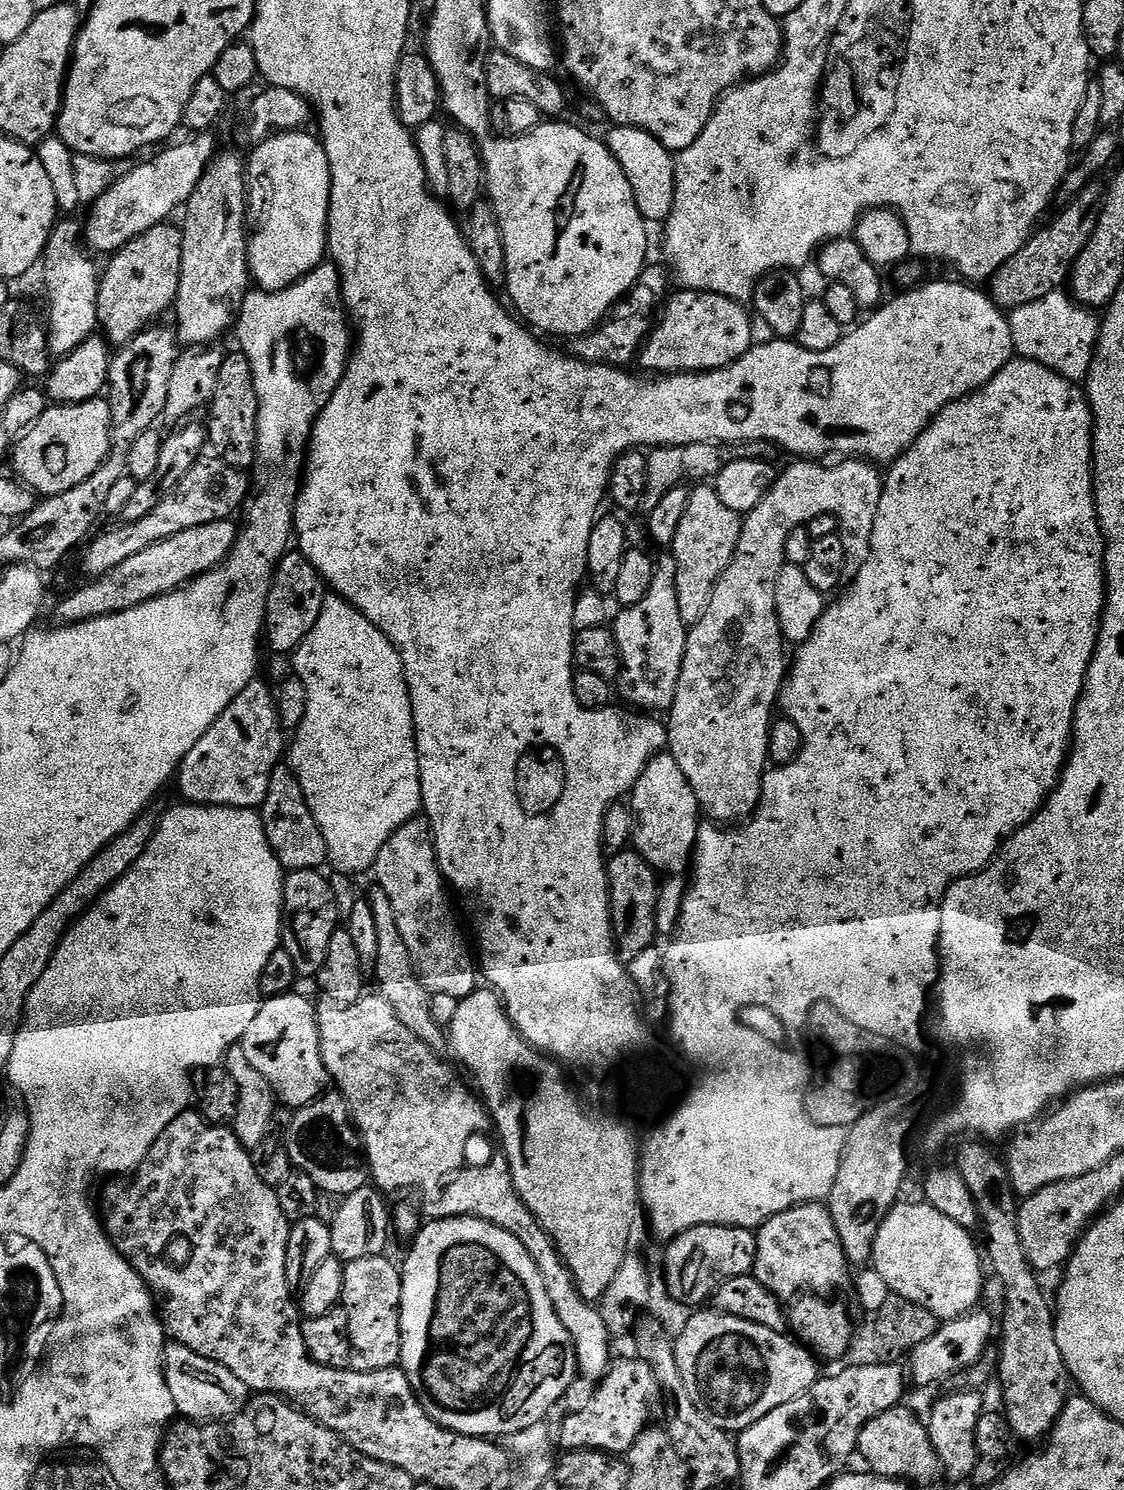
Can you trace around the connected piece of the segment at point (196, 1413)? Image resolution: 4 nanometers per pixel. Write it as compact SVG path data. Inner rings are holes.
M175 1342L165 1347L164 1373L177 1413L185 1421L201 1426L231 1420L247 1406L250 1399L250 1389L237 1376L230 1374L226 1366L210 1358L202 1358L202 1354L194 1354L194 1350Z

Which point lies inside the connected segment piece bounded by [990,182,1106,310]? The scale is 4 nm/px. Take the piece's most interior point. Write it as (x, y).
(1044, 265)

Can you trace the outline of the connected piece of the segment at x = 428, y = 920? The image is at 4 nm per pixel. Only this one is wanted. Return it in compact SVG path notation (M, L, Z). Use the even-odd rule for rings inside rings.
M417 818L406 822L378 850L374 865L375 883L390 898L394 906L394 922L406 950L410 950L416 975L429 993L452 995L458 1001L475 992L478 987L478 960L468 949L468 940L456 921L452 900L448 897L449 885L440 873L440 863L436 857L436 840L427 819Z

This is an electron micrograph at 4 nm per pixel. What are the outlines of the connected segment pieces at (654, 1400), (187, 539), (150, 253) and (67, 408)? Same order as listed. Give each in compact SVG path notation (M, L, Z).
M639 1358L620 1360L611 1365L607 1376L595 1385L596 1393L581 1406L577 1412L572 1412L564 1420L560 1432L558 1428L558 1444L568 1452L606 1452L609 1454L626 1454L638 1442L644 1429L653 1423L652 1415L660 1404L662 1389L654 1370L646 1361Z
M229 518L206 522L206 526L194 526L190 530L182 530L182 534L174 534L174 538L154 542L154 546L138 550L138 554L126 558L126 562L118 562L118 566L114 566L114 570L110 570L105 576L95 577L85 588L76 588L69 596L62 597L56 608L56 616L60 619L57 621L66 625L92 620L96 616L142 606L142 602L150 602L162 594L173 592L218 567L230 554L237 535L237 521Z
M165 222L138 234L126 246L111 253L108 265L103 265L98 290L98 328L109 345L129 344L140 332L153 327L159 316L173 311L182 270L183 227Z
M97 398L77 404L52 404L42 414L42 418L38 418L38 422L30 426L28 433L17 439L10 453L13 468L11 471L41 497L47 498L62 494L66 490L74 490L78 482L86 482L86 478L90 478L90 474L94 474L94 470L104 464L104 459L111 451L112 415L107 399Z

